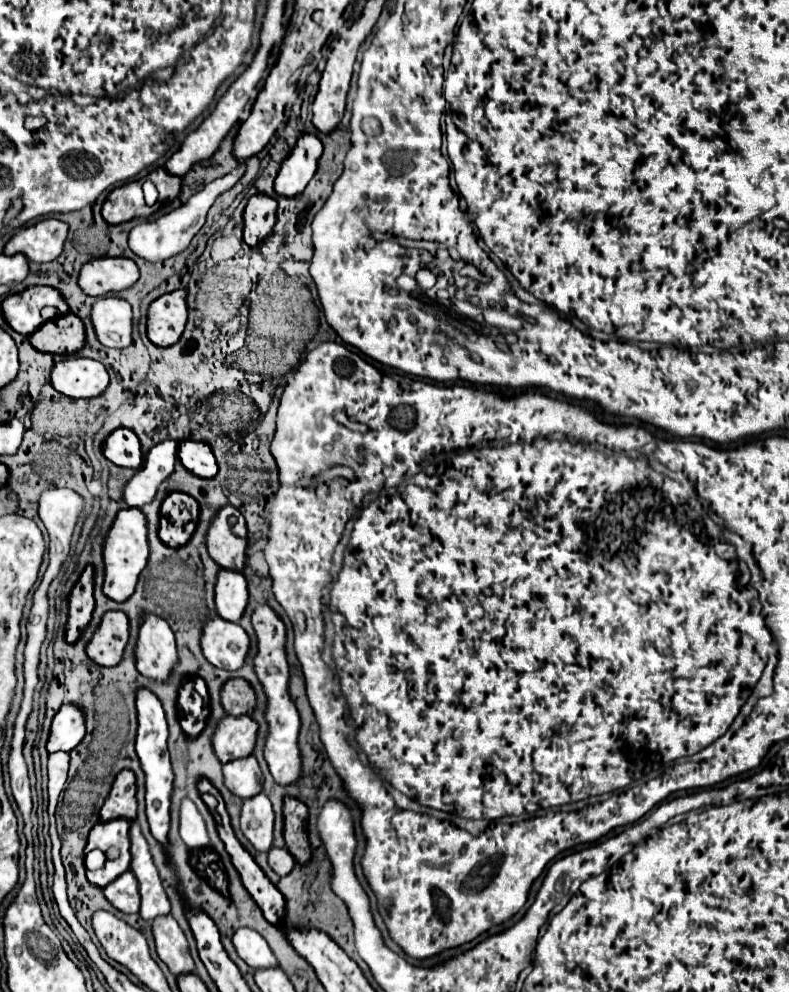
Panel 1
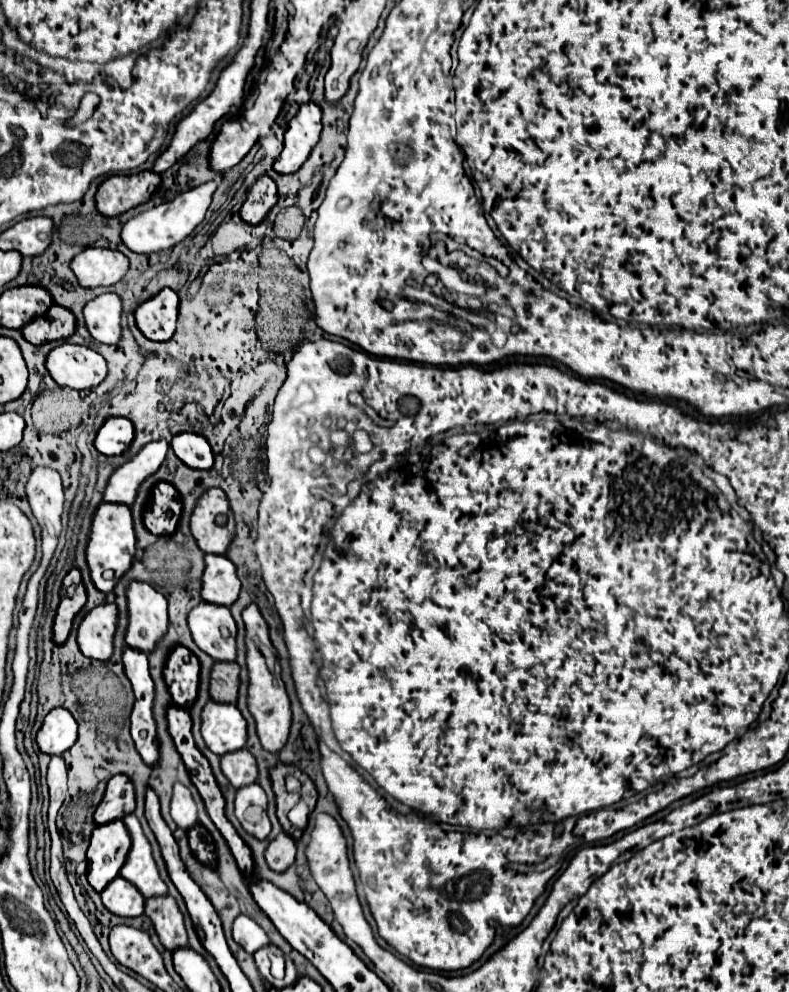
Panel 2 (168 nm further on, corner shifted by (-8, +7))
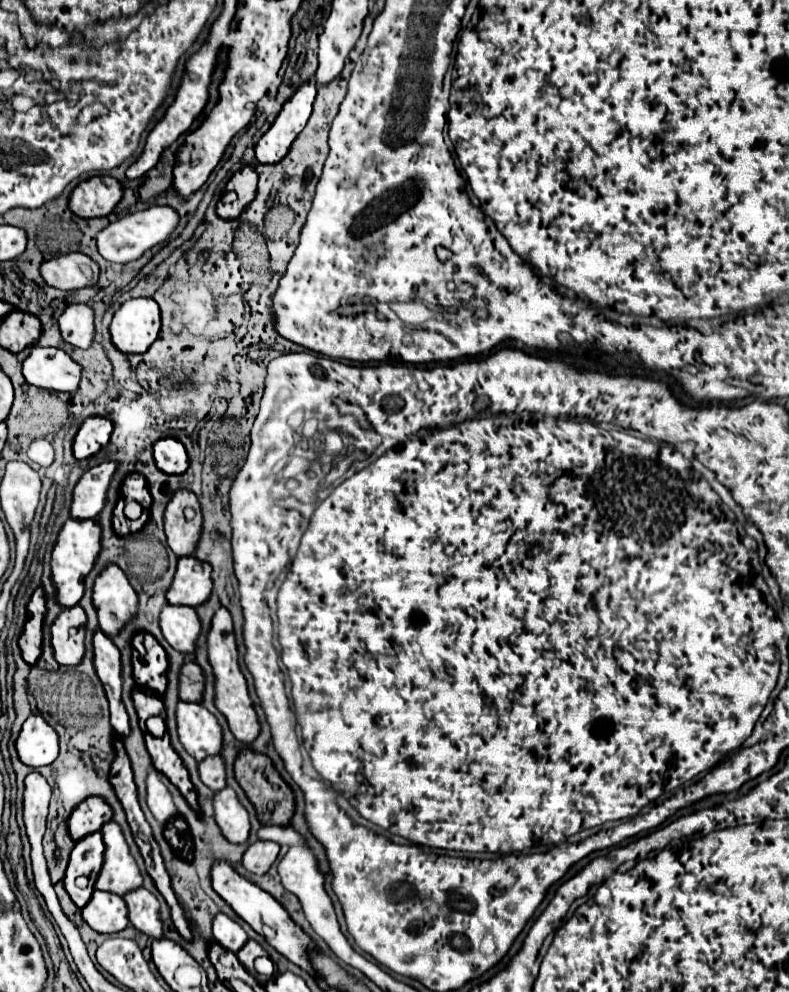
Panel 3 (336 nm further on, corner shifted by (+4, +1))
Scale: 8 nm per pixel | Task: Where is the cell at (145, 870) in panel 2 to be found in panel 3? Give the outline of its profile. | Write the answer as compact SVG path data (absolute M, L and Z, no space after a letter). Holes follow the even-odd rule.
M109 821L101 827L101 837L105 845L105 859L101 873L95 881L95 889L125 895L137 887L141 887L143 877L135 859L129 853L127 841L121 833L121 827L115 821Z

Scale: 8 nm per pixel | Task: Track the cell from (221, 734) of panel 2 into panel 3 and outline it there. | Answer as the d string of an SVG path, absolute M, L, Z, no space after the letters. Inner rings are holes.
M179 701L175 707L175 715L179 741L191 757L203 761L205 757L219 753L221 727L203 705Z

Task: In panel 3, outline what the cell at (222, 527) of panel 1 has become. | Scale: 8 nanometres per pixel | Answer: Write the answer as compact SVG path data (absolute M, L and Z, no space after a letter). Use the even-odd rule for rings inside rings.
M179 489L177 493L173 493L165 509L163 525L165 525L167 545L177 557L185 557L195 551L195 545L201 537L201 523L203 519L199 513L199 501L195 493L189 489ZM187 509L193 511L185 515Z

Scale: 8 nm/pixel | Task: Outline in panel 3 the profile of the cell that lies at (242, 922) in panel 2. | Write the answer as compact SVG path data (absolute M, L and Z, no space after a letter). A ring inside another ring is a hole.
M225 913L215 915L213 937L221 947L225 947L233 953L237 953L241 949L241 945L245 945L245 941L247 941L247 933L241 929L241 925L235 923L233 919L229 919Z

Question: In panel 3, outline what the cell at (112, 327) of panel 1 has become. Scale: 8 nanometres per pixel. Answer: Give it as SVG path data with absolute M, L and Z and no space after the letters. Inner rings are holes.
M71 303L59 317L59 331L65 343L87 349L95 335L93 309L83 303Z

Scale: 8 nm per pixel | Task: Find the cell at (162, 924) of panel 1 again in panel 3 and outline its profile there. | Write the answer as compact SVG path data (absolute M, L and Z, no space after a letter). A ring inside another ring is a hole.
M139 887L135 891L129 891L123 895L127 909L129 909L129 921L135 929L143 931L151 939L163 937L163 923L159 919L159 901L153 893L149 893L145 887Z

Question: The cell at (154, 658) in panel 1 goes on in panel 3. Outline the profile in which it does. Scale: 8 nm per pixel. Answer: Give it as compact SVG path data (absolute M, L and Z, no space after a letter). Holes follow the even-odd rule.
M107 565L93 583L93 605L97 609L99 629L105 635L117 635L121 627L137 613L137 593L117 565Z

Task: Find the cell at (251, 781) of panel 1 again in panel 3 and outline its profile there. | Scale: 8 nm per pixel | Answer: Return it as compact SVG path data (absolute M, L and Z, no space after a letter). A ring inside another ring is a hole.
M221 755L207 757L205 761L199 763L199 777L211 791L219 791L219 789L227 787L227 783L225 783L225 765L223 765Z

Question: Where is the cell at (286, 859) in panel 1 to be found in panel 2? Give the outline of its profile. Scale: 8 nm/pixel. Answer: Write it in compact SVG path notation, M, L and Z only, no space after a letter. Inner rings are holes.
M279 833L267 847L265 859L273 871L285 871L295 863L297 845L287 833Z

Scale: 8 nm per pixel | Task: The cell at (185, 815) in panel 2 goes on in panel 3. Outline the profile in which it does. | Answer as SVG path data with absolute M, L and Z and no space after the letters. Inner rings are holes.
M155 769L147 771L147 807L153 813L153 817L159 823L169 821L171 817L177 815L177 809L173 805L171 793L167 791L167 787L161 783L161 779L157 777Z

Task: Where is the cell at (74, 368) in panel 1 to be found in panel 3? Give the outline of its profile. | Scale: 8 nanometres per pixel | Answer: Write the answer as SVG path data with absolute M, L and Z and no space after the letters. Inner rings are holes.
M35 345L23 361L23 377L41 389L73 393L81 381L81 367L61 349Z

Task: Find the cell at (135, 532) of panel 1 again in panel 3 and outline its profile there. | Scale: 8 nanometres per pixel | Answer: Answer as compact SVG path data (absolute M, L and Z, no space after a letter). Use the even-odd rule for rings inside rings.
M67 519L55 539L51 553L51 583L55 587L55 599L61 607L77 605L83 595L83 577L93 569L93 561L101 549L101 527L97 521Z

